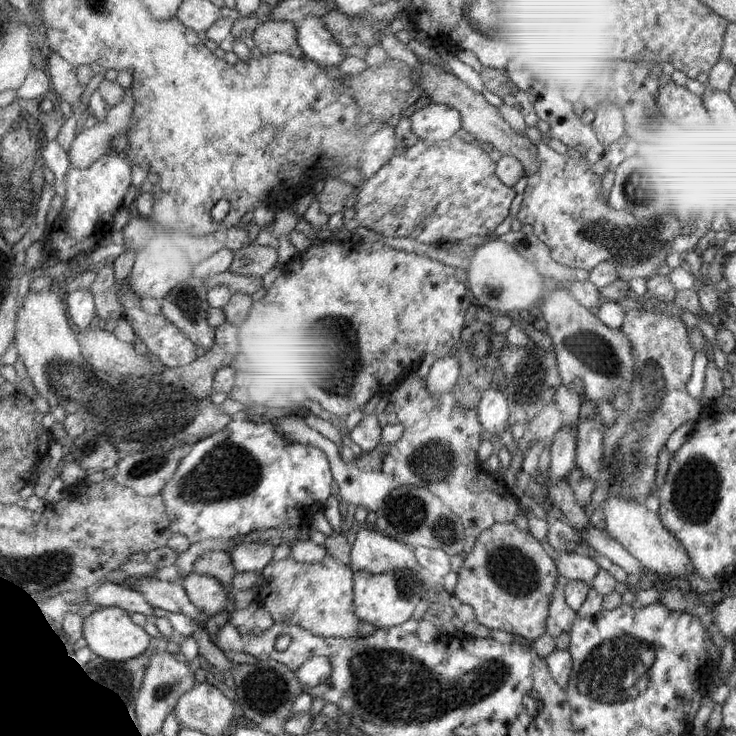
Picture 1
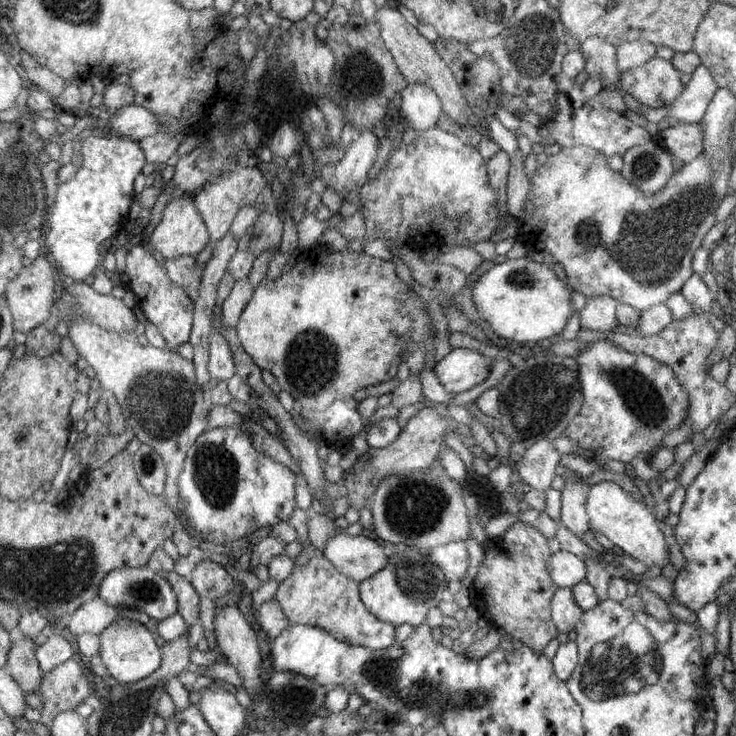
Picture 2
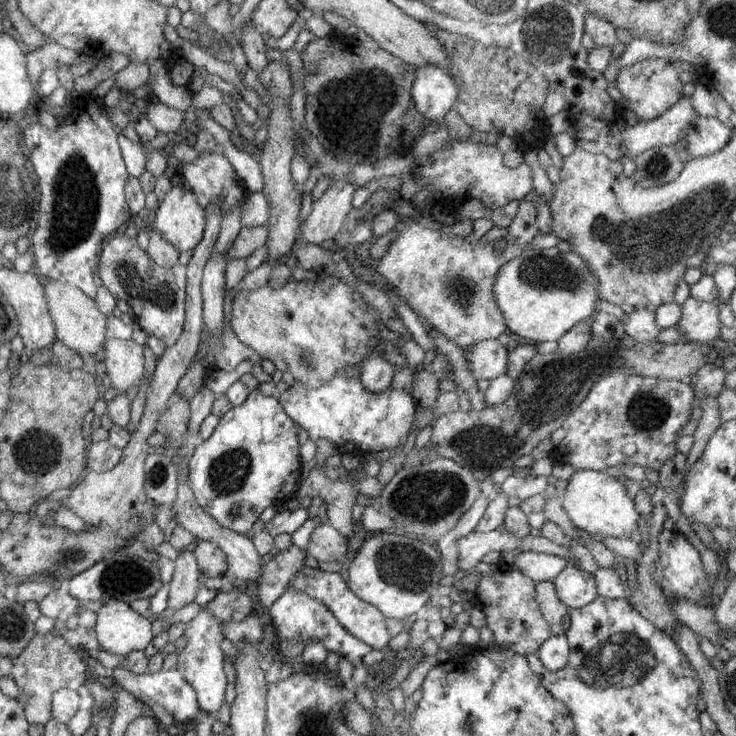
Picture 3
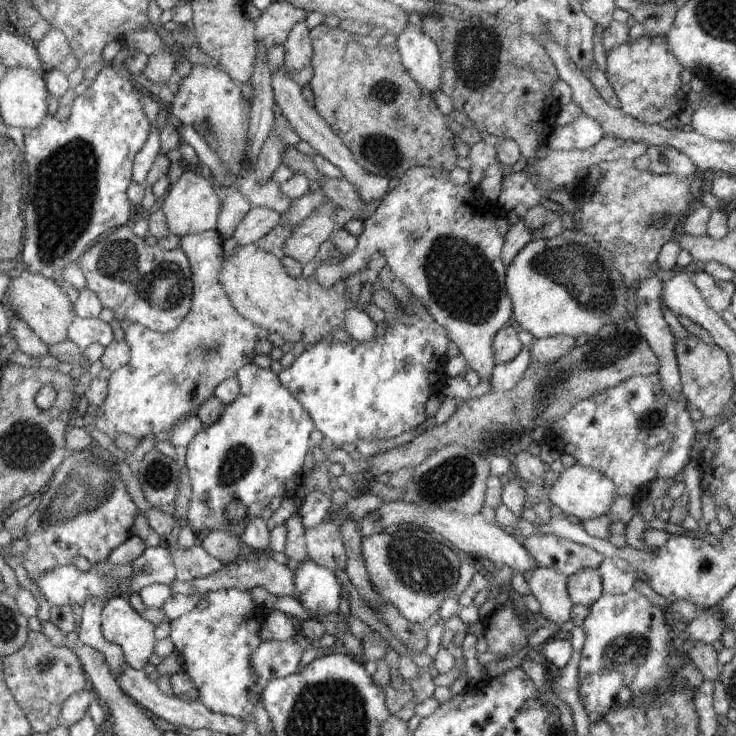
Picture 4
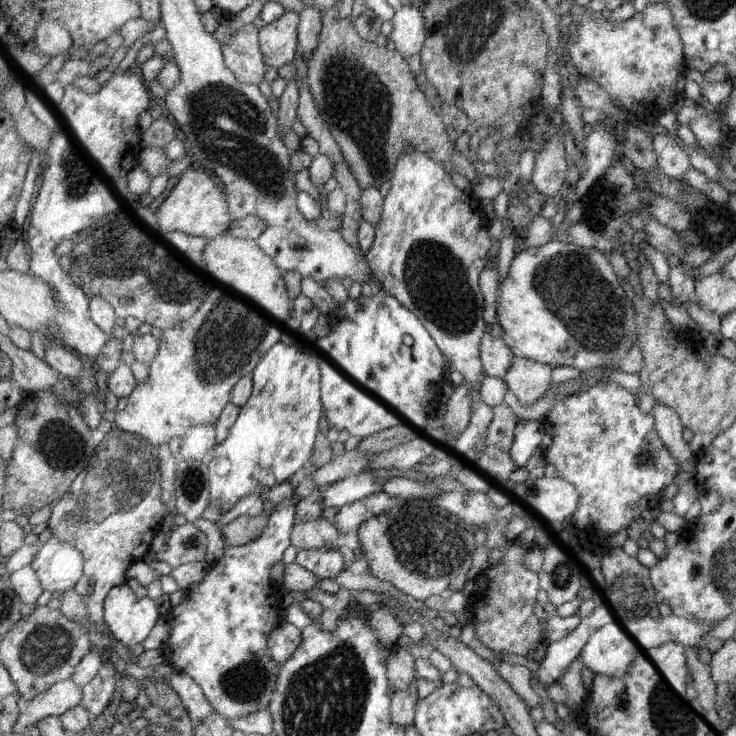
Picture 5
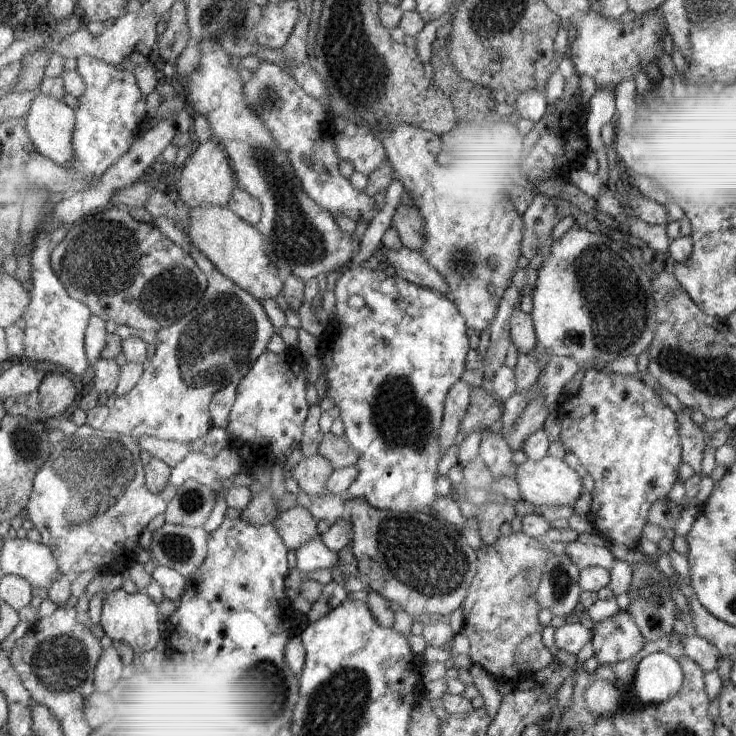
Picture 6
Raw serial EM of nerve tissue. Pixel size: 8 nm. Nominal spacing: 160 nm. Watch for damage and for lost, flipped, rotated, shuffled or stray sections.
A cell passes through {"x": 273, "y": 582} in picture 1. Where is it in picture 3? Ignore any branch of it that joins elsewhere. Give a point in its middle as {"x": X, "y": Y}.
{"x": 363, "y": 621}

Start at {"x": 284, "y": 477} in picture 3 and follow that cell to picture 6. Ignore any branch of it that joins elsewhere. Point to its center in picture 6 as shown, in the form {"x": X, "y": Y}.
{"x": 268, "y": 420}

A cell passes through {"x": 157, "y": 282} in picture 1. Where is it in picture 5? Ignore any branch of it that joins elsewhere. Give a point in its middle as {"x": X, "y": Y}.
{"x": 195, "y": 206}

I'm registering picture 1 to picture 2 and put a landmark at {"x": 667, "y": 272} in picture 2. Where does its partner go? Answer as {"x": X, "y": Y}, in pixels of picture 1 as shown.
{"x": 646, "y": 263}

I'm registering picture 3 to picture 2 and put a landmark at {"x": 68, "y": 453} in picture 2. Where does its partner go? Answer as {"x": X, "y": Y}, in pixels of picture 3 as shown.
{"x": 75, "y": 465}

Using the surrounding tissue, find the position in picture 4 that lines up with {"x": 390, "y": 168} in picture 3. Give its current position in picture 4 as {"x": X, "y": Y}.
{"x": 393, "y": 164}

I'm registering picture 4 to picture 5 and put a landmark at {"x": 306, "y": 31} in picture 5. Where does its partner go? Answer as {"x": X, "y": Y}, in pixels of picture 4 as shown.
{"x": 306, "y": 18}

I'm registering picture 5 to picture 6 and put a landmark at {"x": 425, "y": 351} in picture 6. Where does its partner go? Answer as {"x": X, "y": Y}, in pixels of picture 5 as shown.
{"x": 409, "y": 365}

